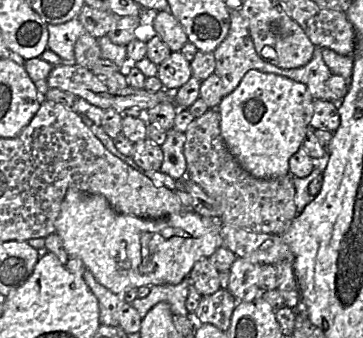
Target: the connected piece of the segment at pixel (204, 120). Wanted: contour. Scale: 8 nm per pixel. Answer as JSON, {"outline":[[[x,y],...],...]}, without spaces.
{"outline":[[[209,109],[189,125],[184,144],[188,178],[216,199],[221,207],[221,223],[250,232],[282,236],[296,218],[295,186],[291,175],[259,179],[238,163],[221,134],[221,117],[217,109]]]}

